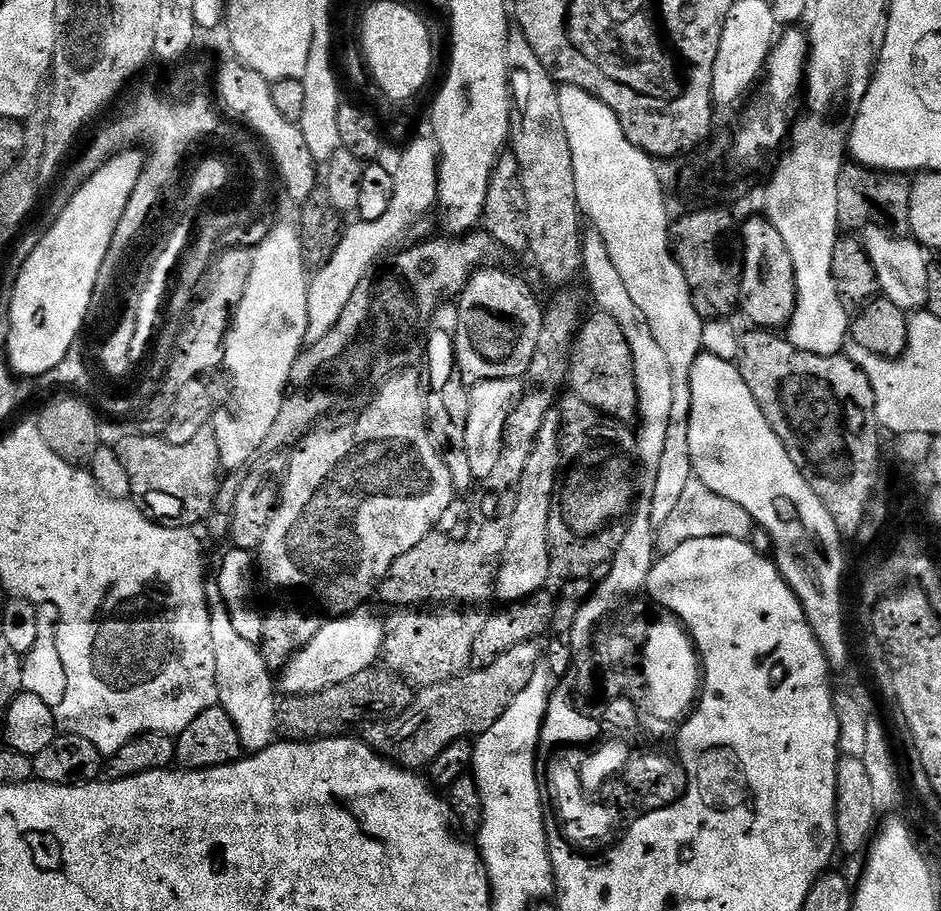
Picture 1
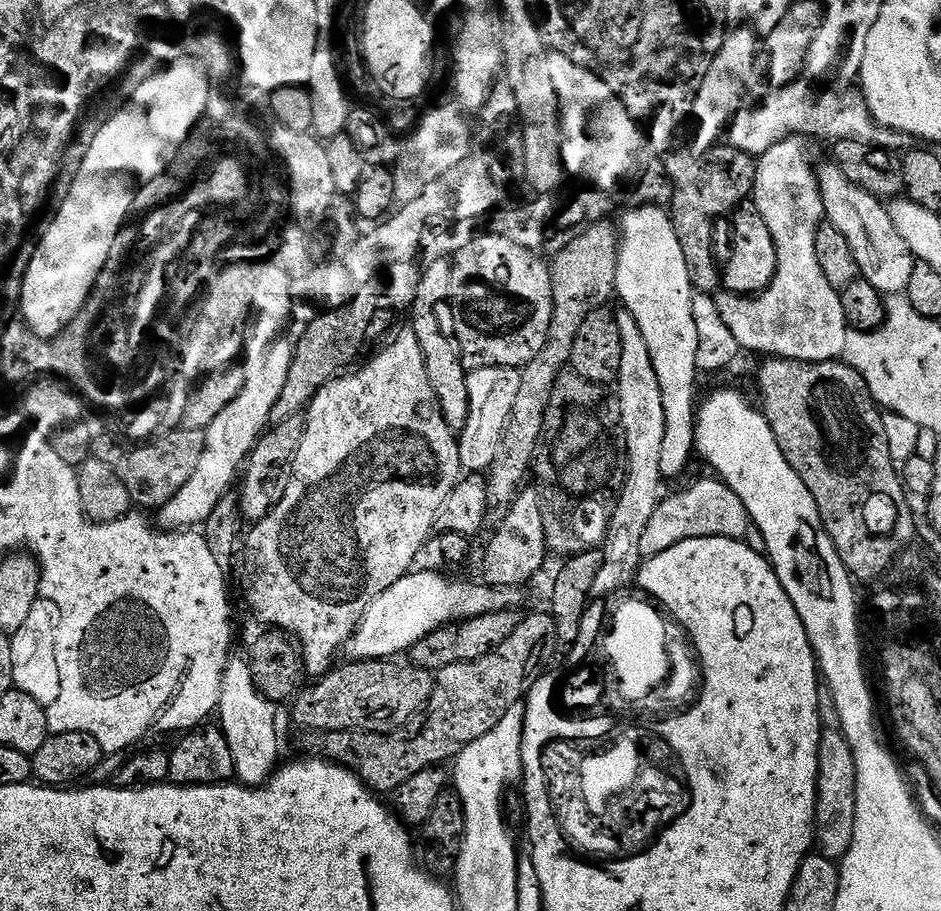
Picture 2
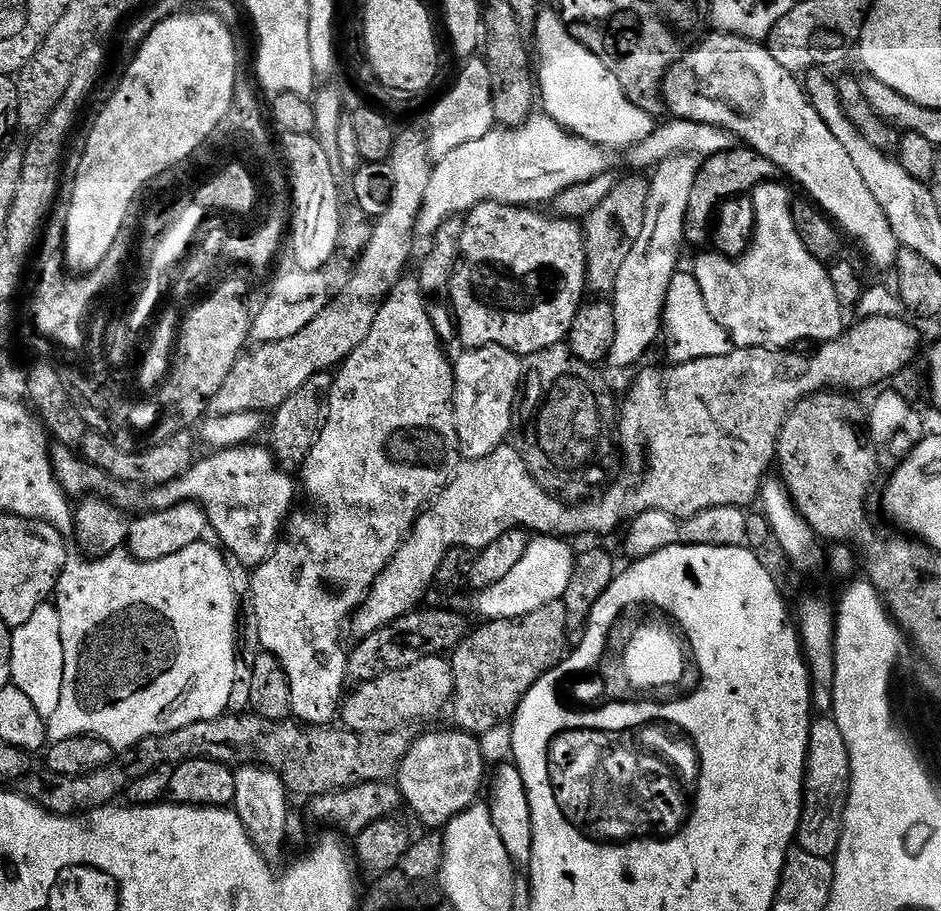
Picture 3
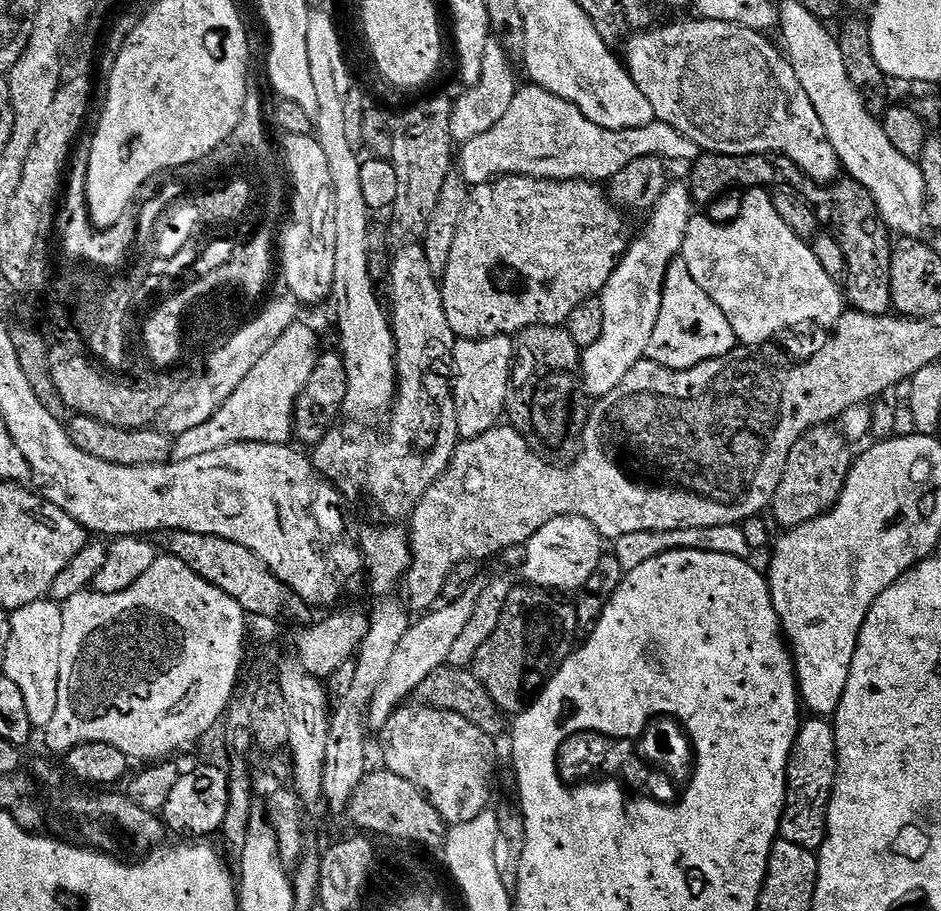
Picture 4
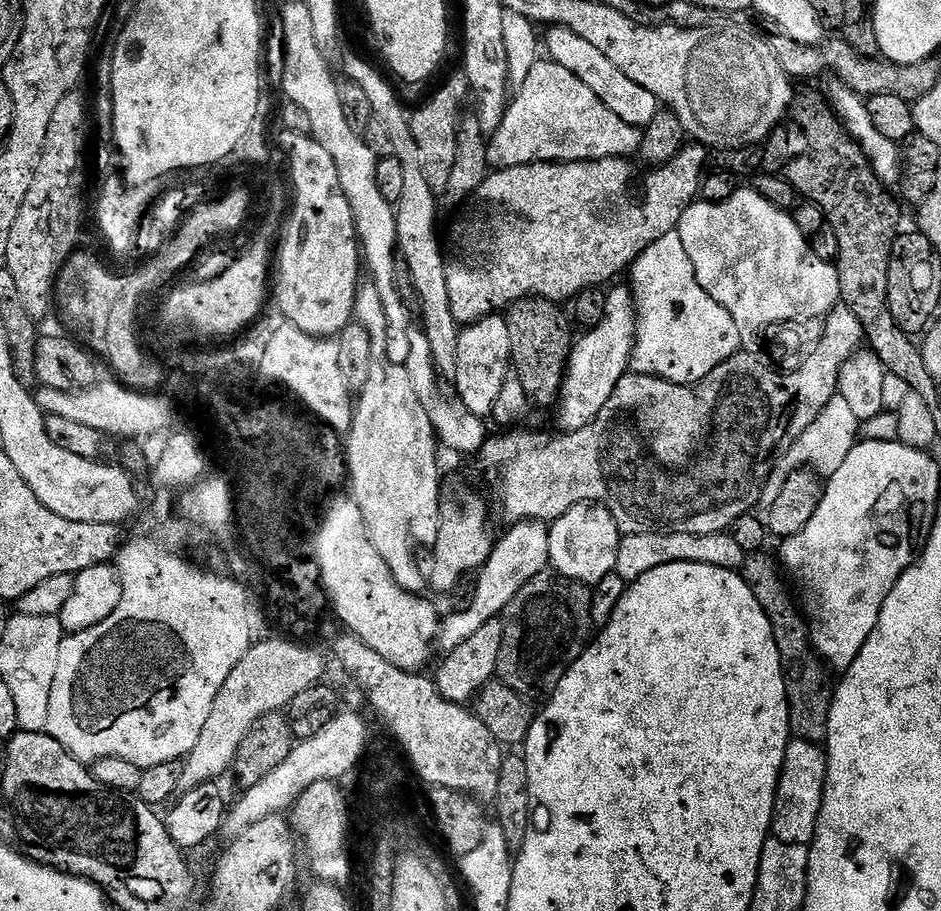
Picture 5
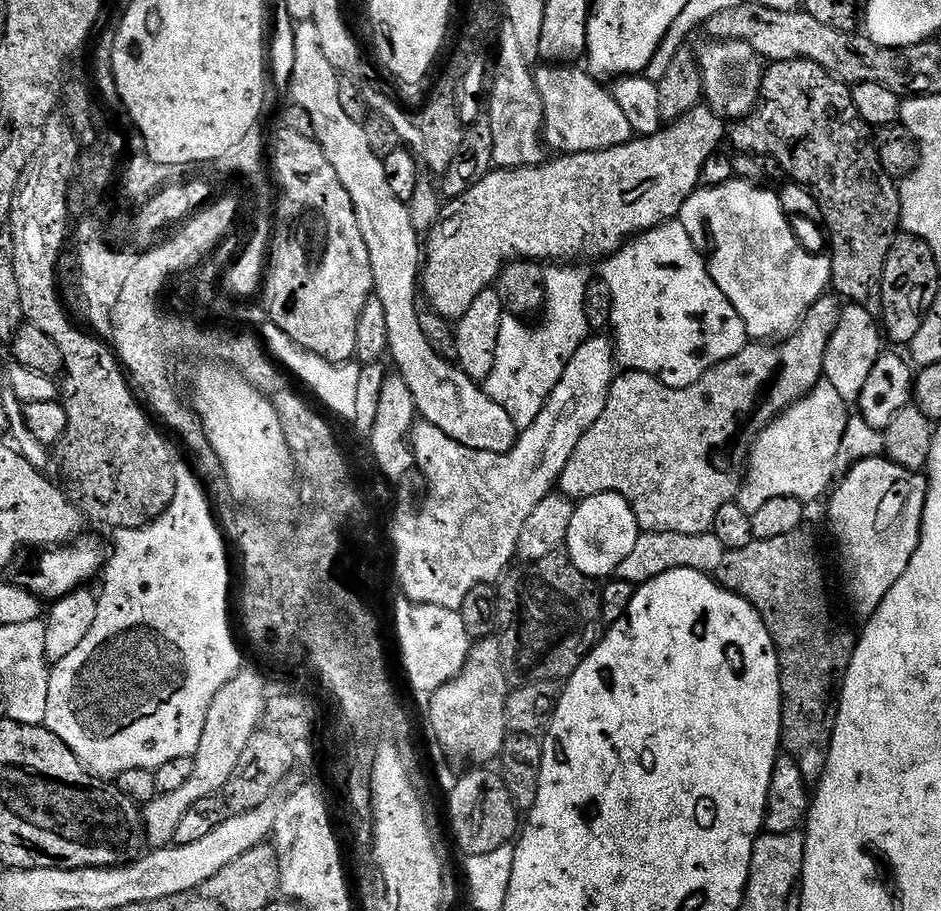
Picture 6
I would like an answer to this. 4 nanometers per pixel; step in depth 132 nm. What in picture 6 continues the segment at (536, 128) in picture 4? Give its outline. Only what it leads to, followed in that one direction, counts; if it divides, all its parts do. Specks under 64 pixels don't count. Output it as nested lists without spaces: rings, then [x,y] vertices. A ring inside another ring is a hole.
[[[580,66],[540,67],[535,69],[534,79],[544,107],[544,127],[547,135],[564,147],[561,149],[565,153],[597,152],[622,146],[633,139],[634,133],[626,114],[622,114],[622,106],[618,106],[611,91],[603,88],[600,85],[603,83],[591,71],[576,68]]]

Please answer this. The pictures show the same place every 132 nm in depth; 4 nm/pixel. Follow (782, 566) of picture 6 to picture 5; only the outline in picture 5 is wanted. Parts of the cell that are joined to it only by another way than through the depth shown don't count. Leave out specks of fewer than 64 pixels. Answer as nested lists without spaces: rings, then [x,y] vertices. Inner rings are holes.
[[[749,555],[745,559],[742,575],[750,590],[754,590],[754,598],[758,598],[762,610],[770,618],[774,642],[778,646],[778,654],[784,667],[784,685],[788,695],[788,726],[795,739],[823,745],[828,738],[828,719],[834,684],[833,681],[828,681],[829,669],[816,655],[812,646],[812,637],[793,597],[791,600],[784,593],[785,581],[778,571],[777,561],[773,557],[772,561],[770,557],[764,555]]]

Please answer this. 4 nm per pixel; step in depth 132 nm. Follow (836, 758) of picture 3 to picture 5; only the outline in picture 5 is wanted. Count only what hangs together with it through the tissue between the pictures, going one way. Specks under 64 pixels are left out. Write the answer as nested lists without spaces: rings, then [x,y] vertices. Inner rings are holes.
[[[795,738],[789,739],[772,811],[771,835],[775,839],[787,844],[811,845],[818,826],[818,814],[822,810],[827,777],[827,751],[818,744]]]

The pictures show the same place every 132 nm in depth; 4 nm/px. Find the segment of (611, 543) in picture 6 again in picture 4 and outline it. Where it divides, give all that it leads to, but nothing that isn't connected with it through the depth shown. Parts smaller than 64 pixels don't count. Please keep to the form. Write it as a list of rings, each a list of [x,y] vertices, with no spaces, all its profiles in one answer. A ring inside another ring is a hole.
[[[555,516],[550,522],[546,522],[546,526],[542,526],[542,530],[538,530],[530,539],[528,539],[524,552],[524,576],[529,585],[534,588],[546,588],[555,590],[560,594],[568,594],[573,590],[583,588],[585,582],[590,578],[590,574],[594,574],[594,570],[598,566],[602,555],[602,537],[598,534],[598,530],[594,530],[594,526],[590,526],[590,522],[586,522],[586,518],[581,516]]]

